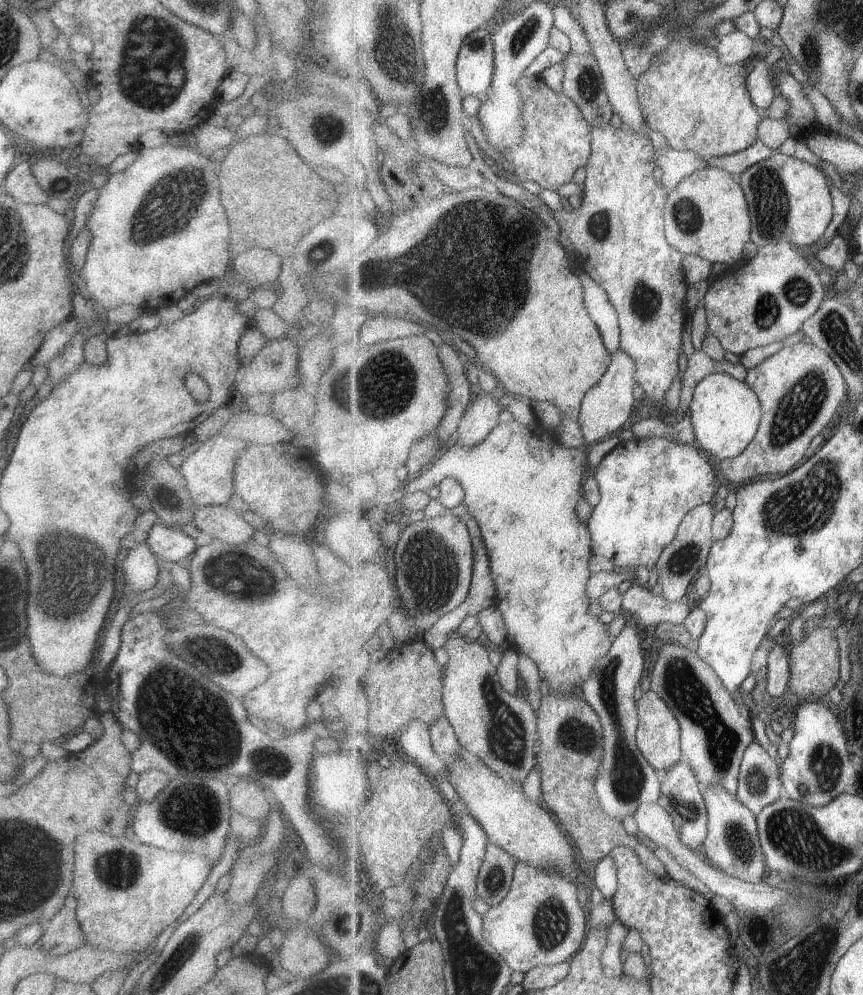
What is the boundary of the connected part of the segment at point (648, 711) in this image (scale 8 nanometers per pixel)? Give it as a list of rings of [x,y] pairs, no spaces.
[[[650,689],[639,698],[636,703],[640,714],[640,724],[636,731],[638,748],[657,771],[667,772],[670,767],[683,760],[680,721],[656,691]]]

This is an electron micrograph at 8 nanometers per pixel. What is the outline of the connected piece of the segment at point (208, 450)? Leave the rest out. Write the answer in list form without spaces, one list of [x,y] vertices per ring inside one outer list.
[[[213,435],[203,441],[195,452],[181,462],[180,474],[186,483],[186,490],[193,507],[232,504],[234,498],[231,468],[233,468],[235,456],[243,448],[245,444],[241,440]]]

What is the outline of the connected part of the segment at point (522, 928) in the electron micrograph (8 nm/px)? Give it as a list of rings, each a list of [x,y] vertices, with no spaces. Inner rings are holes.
[[[518,860],[509,895],[482,916],[485,941],[513,971],[525,976],[533,968],[572,960],[581,950],[589,931],[588,908],[580,906],[576,882]]]

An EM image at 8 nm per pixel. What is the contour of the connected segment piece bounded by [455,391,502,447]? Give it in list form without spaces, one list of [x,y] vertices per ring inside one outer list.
[[[498,392],[485,394],[474,402],[461,418],[455,444],[461,447],[478,446],[500,424],[501,406],[493,400]]]

